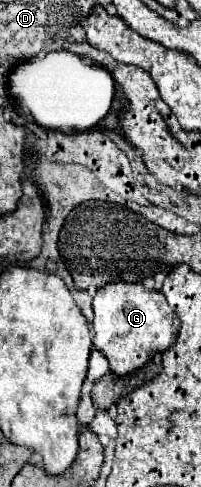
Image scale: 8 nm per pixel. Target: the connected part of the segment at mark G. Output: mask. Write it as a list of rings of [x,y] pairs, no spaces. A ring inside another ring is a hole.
[[[109,283],[97,291],[93,297],[95,319],[107,319],[107,339],[105,339],[105,357],[109,359],[109,369],[115,375],[127,375],[139,367],[143,367],[153,351],[165,351],[177,339],[177,327],[181,325],[169,303],[165,303],[165,295],[159,291],[147,291],[141,283]]]

